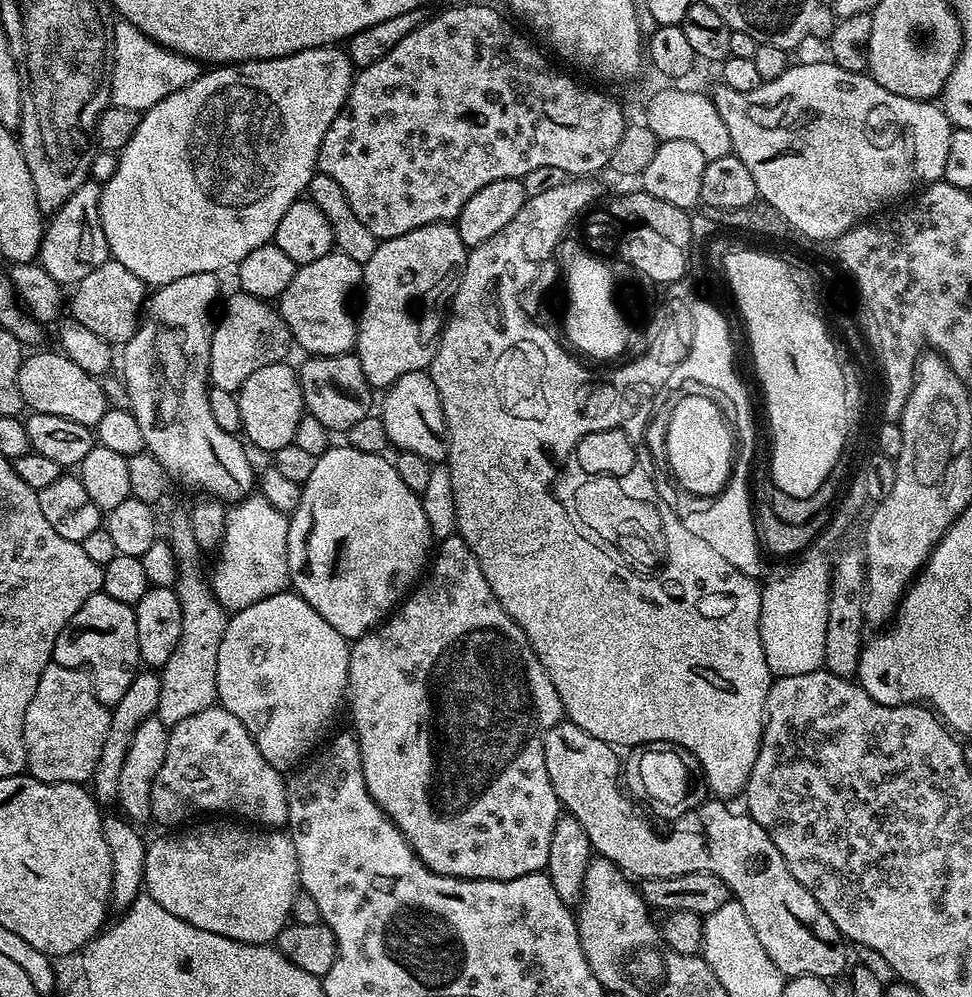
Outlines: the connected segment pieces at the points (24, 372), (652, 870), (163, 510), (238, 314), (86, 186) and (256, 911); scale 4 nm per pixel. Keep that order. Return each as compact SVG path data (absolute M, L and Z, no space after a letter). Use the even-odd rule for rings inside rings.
M36 350L33 356L25 355L20 361L20 369L18 370L18 390L22 394L22 402L25 409L29 413L41 412L42 414L58 414L62 418L70 418L74 422L78 422L82 426L95 429L96 423L102 418L102 414L106 414L106 410L110 406L110 400L104 393L104 388L97 377L86 374L86 370L82 370L75 362L70 362L70 358L59 350L53 352L40 352L44 350Z
M571 722L555 724L544 735L544 757L546 758L546 774L550 774L550 786L554 786L554 794L559 798L563 811L569 816L578 818L582 830L586 830L586 838L590 838L593 853L597 857L614 862L629 877L640 880L657 880L658 878L674 878L687 872L713 872L726 882L729 893L746 910L746 918L750 918L750 926L754 926L754 934L758 934L758 942L762 942L762 950L770 954L770 962L778 966L785 976L817 976L831 981L845 975L848 964L848 948L844 936L830 922L830 914L818 906L814 894L790 874L790 866L786 866L786 858L778 854L778 846L754 822L751 816L743 811L731 812L725 801L720 798L705 799L703 804L694 810L682 814L667 825L661 834L658 829L651 828L634 807L633 801L626 795L621 784L622 760L613 745L602 742L602 738L594 738L594 734L586 734L578 725Z
M171 491L162 494L150 506L157 529L167 539L182 569L174 582L174 591L183 616L182 637L179 638L178 646L170 656L170 661L163 665L158 674L161 693L158 694L156 716L163 725L171 728L183 719L190 718L191 715L198 714L199 711L211 708L217 703L218 646L225 632L228 614L218 603L209 581L192 570L202 550L197 544L197 538L194 537L188 508L185 505L182 506L175 497L175 493Z
M233 292L224 304L224 313L221 316L219 313L212 329L208 378L213 388L239 393L242 382L246 382L254 370L281 363L294 341L286 322L269 301L260 300L248 292Z
M89 178L57 212L51 213L49 223L44 230L44 237L40 239L40 254L38 263L54 278L61 286L74 286L90 270L98 270L102 262L110 259L106 234L102 230L100 221L100 189L101 185Z
M228 818L209 820L212 820L209 824L193 823L188 826L193 828L172 830L169 836L147 841L146 895L154 898L158 906L170 910L174 918L182 918L182 922L190 922L190 926L198 926L198 930L210 930L210 934L222 934L222 938L243 944L272 944L284 925L289 923L294 894L301 891L298 854L291 836L284 830L261 830Z

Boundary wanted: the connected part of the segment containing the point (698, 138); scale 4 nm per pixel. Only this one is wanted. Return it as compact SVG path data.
M668 86L661 92L656 92L648 100L648 109L642 116L643 123L659 140L677 140L678 142L690 142L698 146L707 160L722 158L732 152L730 142L730 130L726 130L726 122L722 114L718 114L716 103L711 95L700 92L679 92L676 86Z

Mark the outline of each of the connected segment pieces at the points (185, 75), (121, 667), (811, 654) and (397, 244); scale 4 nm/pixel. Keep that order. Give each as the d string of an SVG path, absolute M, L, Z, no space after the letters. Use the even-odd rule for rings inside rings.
M121 19L115 25L113 105L143 114L150 106L162 102L162 98L174 94L174 90L197 80L201 74L201 61L161 48L158 42L142 34L129 20Z
M103 590L86 598L82 610L78 610L78 614L66 622L62 634L58 634L52 659L62 666L85 669L92 677L98 702L109 706L116 704L122 694L130 690L130 682L141 667L135 607L118 602L118 598L110 598Z
M808 556L797 559L789 572L781 574L777 580L763 585L760 593L760 637L762 650L766 654L766 666L770 666L773 677L810 674L824 668L826 654L826 610L830 606L830 586L832 585L832 565L829 557Z
M452 222L427 224L418 230L410 230L410 234L402 234L398 238L377 243L374 258L370 258L370 262L362 268L364 305L358 308L354 349L354 355L360 359L362 374L366 374L373 389L386 390L391 384L398 382L402 374L422 372L431 365L438 336L436 312L432 307L439 302L444 291L447 293L457 283L469 251L462 242L455 223Z

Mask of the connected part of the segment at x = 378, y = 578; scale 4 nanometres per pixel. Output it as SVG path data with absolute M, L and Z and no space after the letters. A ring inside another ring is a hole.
M330 446L316 457L314 471L302 485L298 506L290 514L288 579L294 591L310 602L338 634L355 642L377 627L421 579L430 560L434 537L421 497L402 482L395 463L387 455L362 454L362 450L336 447Z

